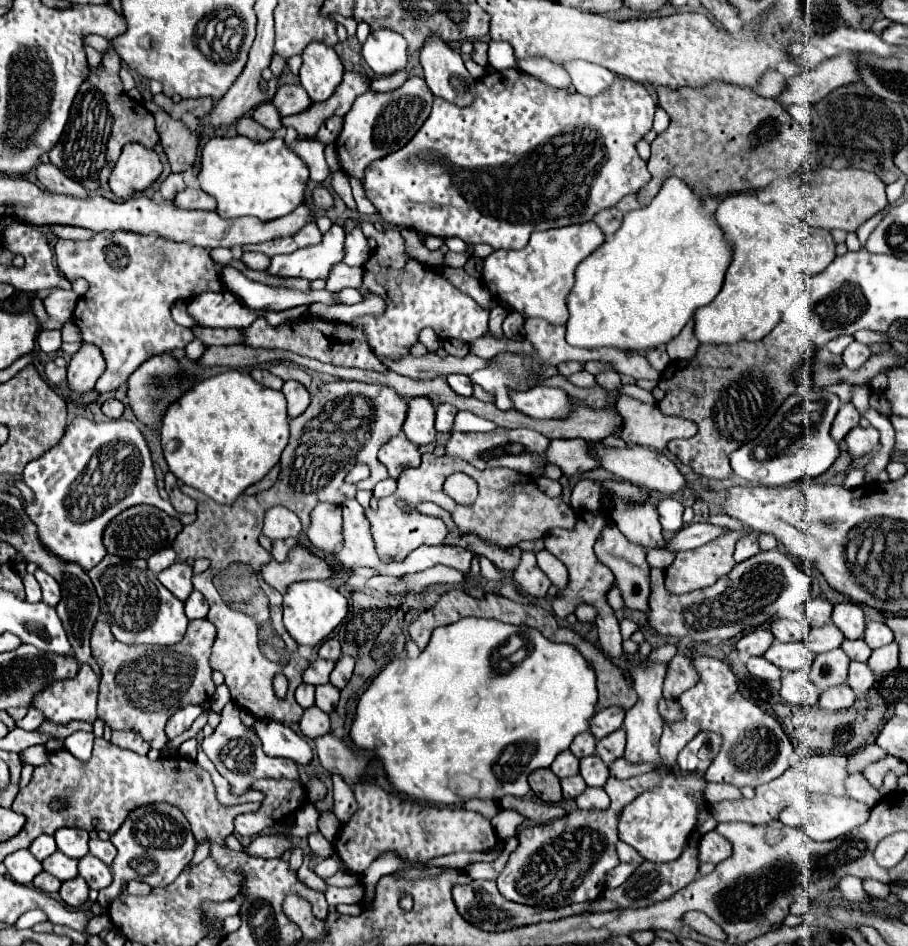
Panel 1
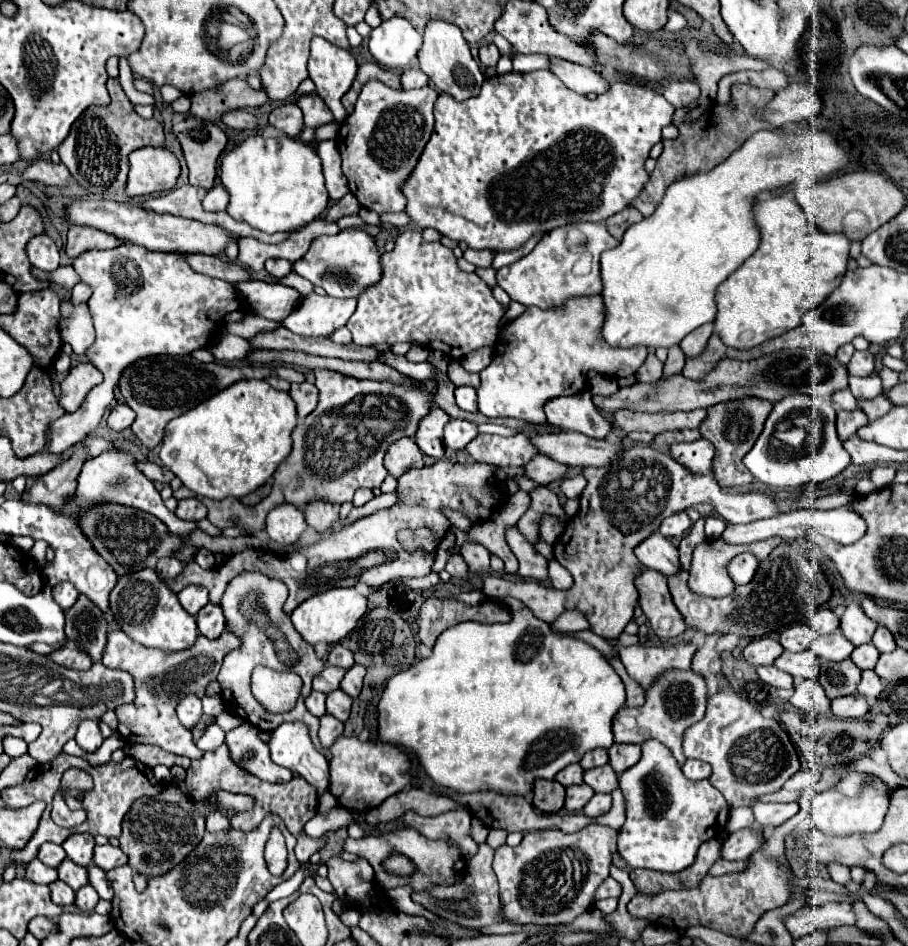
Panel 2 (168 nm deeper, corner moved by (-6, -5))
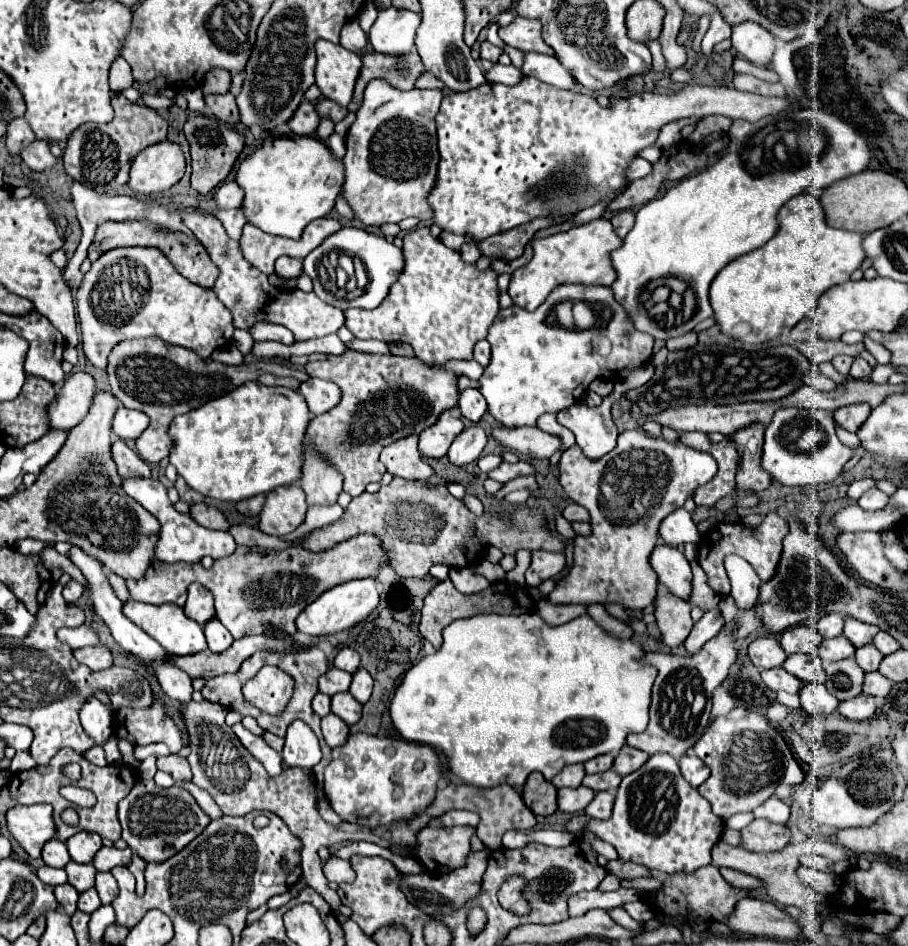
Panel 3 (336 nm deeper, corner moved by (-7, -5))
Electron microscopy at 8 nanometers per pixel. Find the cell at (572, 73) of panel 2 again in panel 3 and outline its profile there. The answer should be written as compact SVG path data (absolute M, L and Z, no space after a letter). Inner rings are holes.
M524 53L524 65L520 69L526 77L536 77L542 83L550 83L560 89L572 89L576 81L564 67L560 67L558 59L552 55L540 55L540 53Z

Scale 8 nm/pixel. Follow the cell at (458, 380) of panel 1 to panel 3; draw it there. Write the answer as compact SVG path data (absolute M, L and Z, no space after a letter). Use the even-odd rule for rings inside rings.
M464 389L460 393L458 409L460 409L462 417L470 419L472 423L478 423L482 419L482 415L486 413L486 399L482 397L482 393L478 389Z

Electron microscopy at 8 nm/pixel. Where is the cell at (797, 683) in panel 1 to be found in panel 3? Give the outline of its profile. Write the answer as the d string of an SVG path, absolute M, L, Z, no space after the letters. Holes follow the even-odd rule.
M806 683L800 691L800 699L802 699L802 707L808 715L830 715L838 709L838 703L840 703L820 683Z

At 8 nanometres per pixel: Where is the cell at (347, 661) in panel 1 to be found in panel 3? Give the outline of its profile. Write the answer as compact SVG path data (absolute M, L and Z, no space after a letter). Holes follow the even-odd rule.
M360 667L360 669L354 673L352 685L350 685L350 693L352 693L354 699L360 701L360 703L366 703L366 701L370 699L370 695L372 695L372 677L370 677L370 673L368 673L364 667Z

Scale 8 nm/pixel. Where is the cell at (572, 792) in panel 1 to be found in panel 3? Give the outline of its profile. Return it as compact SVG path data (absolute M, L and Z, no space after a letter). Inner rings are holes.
M580 785L576 789L558 789L558 811L562 813L582 813L592 801L594 791Z

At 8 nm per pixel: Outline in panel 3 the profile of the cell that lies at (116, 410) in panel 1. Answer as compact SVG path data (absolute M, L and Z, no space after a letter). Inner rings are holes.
M118 407L116 411L116 419L114 419L114 435L120 439L132 439L136 441L144 429L150 425L150 419L146 413L134 411L134 409L126 409L126 407Z

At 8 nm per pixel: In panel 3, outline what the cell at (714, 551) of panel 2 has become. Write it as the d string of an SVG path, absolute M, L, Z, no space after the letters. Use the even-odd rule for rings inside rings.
M768 513L758 527L748 527L744 523L718 523L710 527L700 541L698 547L698 563L708 575L708 585L722 597L730 593L730 579L724 569L724 557L728 553L736 553L744 561L748 561L762 581L770 581L776 573L776 565L782 555L782 539L788 533L788 523L778 513Z

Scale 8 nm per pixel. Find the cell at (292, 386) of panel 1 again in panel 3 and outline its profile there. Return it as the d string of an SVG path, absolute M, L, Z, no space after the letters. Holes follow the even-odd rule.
M308 379L300 385L300 393L304 395L310 411L314 415L322 415L334 409L340 403L340 387L326 379Z

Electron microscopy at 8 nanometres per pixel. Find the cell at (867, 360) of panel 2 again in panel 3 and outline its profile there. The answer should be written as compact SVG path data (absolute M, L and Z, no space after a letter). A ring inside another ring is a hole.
M856 357L852 363L852 369L850 369L850 377L852 379L868 379L870 373L872 373L872 367L868 365L868 361Z

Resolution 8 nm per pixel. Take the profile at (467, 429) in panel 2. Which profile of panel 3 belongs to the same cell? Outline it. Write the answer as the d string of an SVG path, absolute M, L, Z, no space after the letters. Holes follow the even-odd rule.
M474 425L474 427L468 427L466 431L462 431L454 439L446 457L452 465L464 467L464 465L468 465L480 457L484 445L486 445L486 433L482 427Z

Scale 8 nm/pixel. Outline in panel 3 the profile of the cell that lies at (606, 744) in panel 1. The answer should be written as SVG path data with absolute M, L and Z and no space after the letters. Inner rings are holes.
M624 745L624 747L618 751L612 769L614 769L620 777L626 777L628 773L634 773L636 769L640 769L640 767L648 761L648 757L650 757L648 753L644 753L644 751L640 751L640 749L634 749L634 747L630 747L630 745Z

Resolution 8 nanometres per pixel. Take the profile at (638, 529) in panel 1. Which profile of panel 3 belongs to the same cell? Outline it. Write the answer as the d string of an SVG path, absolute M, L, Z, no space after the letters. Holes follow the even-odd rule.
M660 545L652 551L650 563L658 573L658 581L668 587L668 591L682 601L688 601L692 595L692 571L682 551Z

